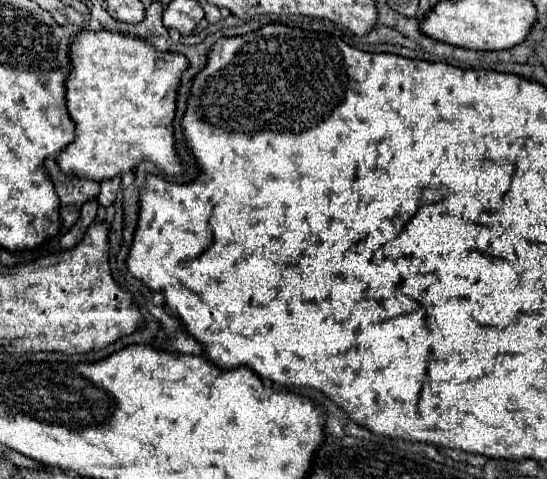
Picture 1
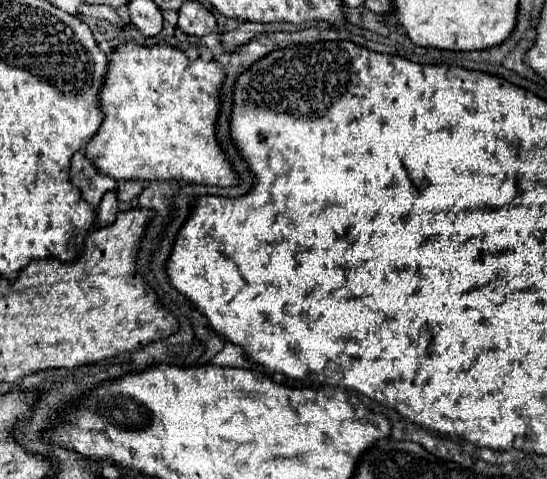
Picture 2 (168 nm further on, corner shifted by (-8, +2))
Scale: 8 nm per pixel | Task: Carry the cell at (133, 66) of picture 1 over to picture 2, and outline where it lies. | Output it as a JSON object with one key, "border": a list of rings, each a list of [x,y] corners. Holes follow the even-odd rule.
{"border":[[[125,42],[111,52],[107,64],[105,82],[99,90],[99,108],[103,112],[103,122],[97,134],[89,140],[85,156],[93,166],[111,176],[113,180],[177,180],[193,184],[215,184],[233,186],[237,176],[231,170],[225,154],[215,140],[215,118],[219,110],[219,86],[225,74],[217,62],[205,62],[201,58],[189,60],[185,52],[171,46],[139,46],[135,42]]]}

